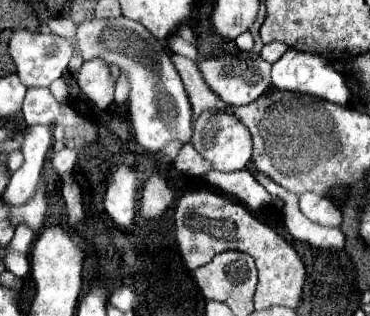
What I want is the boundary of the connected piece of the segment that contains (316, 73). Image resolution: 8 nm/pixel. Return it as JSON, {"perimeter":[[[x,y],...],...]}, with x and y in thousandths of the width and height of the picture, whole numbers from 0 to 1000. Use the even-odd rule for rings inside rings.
{"perimeter":[[[773,161],[741,206],[735,206],[735,269],[762,288],[849,301],[859,313],[886,313],[892,326],[938,329],[946,288],[930,263],[924,231],[914,231],[897,199],[865,174],[822,168],[822,161]]]}

